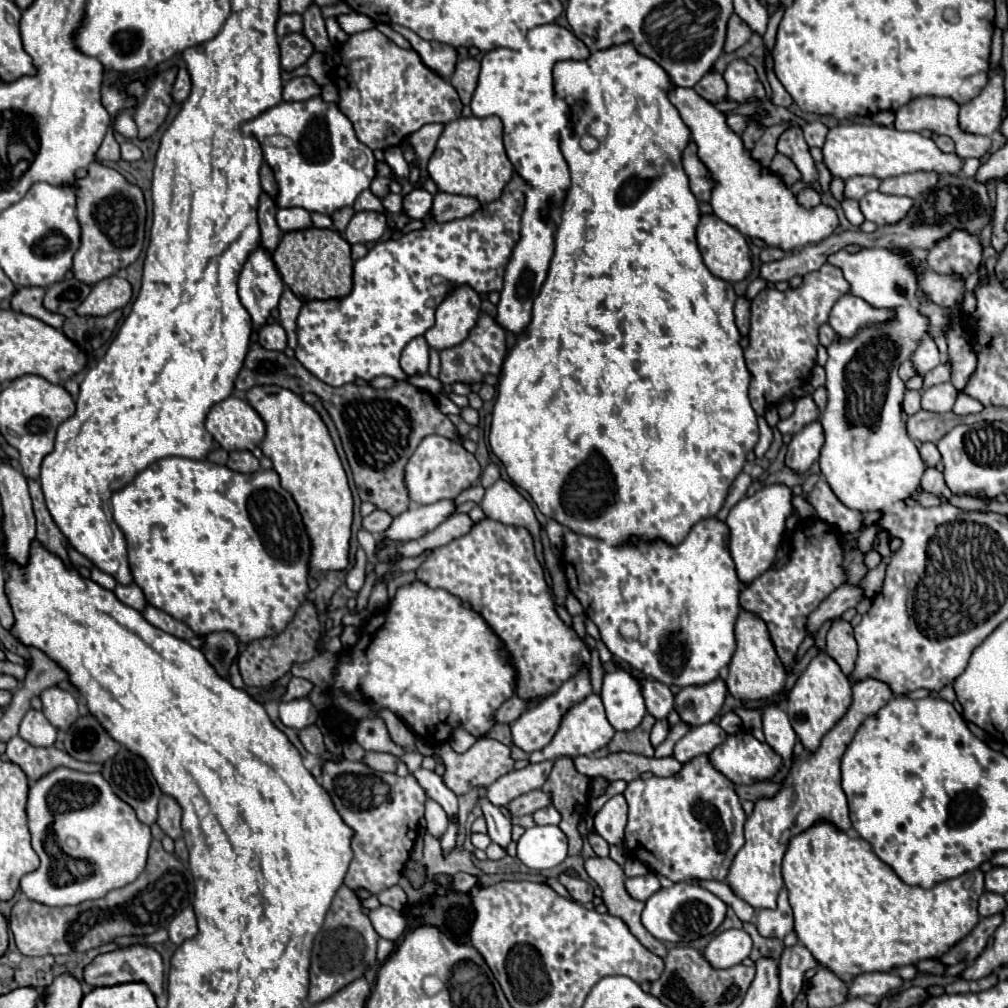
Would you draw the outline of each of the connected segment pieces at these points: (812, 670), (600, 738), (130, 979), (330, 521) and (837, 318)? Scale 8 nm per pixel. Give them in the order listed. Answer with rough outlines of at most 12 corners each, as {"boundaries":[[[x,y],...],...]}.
{"boundaries":[[[819,653],[785,711],[809,751],[845,715],[851,683]],[[591,693],[561,719],[529,763],[591,755],[615,729]],[[149,947],[99,955],[87,969],[91,987],[147,983],[163,993],[163,961]],[[253,387],[261,449],[311,539],[309,575],[347,569],[353,495],[325,423]],[[843,295],[831,309],[829,325],[839,337],[887,321],[889,309],[875,309]]]}

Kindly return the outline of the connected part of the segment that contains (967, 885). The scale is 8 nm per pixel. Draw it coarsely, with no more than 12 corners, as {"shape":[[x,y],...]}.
{"shape":[[819,821],[789,841],[795,933],[835,975],[935,959],[983,871],[905,885]]}

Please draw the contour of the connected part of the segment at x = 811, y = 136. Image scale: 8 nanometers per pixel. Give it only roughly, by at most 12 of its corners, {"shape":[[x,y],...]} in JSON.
{"shape":[[821,121],[803,127],[807,145],[821,147],[827,127]]}

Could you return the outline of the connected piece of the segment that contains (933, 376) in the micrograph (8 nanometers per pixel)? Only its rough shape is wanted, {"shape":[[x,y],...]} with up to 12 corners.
{"shape":[[951,361],[925,375],[923,389],[951,379]]}

